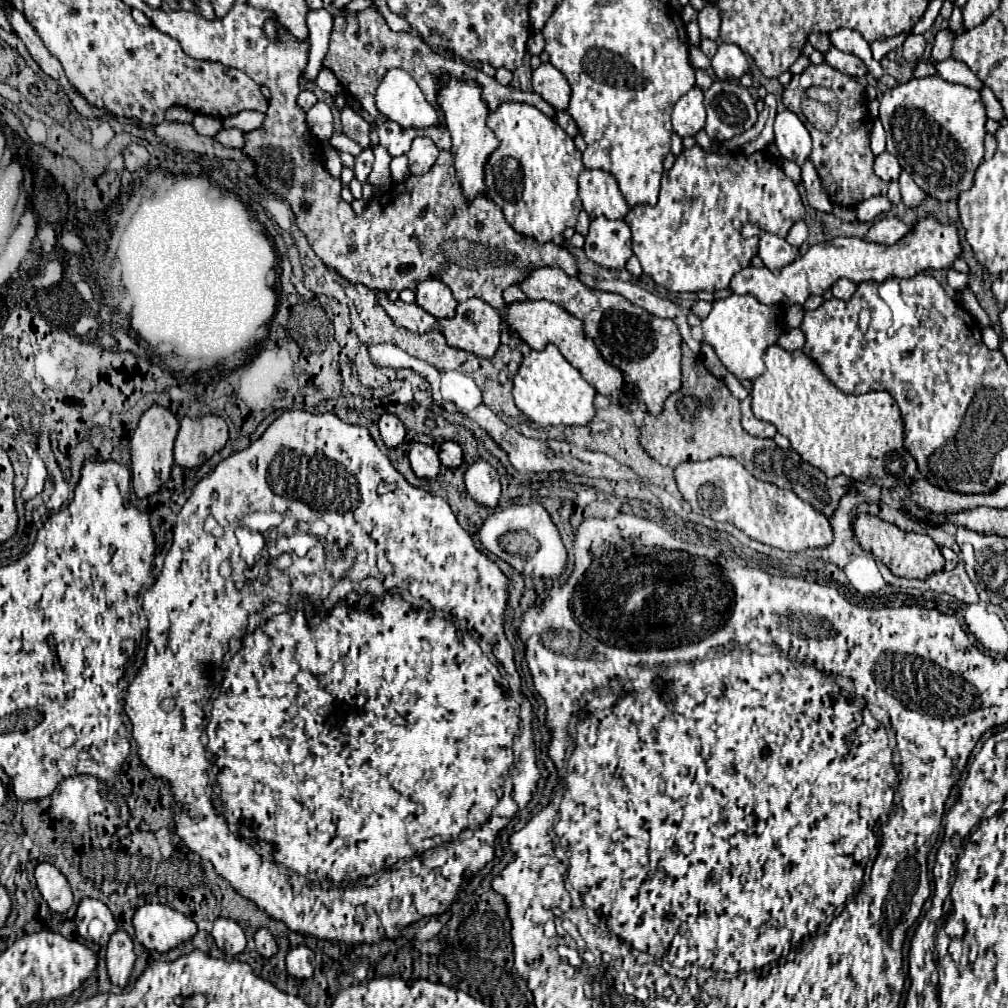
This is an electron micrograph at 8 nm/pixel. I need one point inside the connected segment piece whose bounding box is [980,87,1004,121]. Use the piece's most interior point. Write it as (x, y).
(993, 109)

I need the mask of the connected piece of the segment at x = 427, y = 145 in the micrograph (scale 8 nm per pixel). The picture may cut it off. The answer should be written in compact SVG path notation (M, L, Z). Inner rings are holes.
M416 137L412 141L412 149L408 153L410 157L410 171L414 175L424 175L432 169L432 165L438 159L438 147L430 137Z

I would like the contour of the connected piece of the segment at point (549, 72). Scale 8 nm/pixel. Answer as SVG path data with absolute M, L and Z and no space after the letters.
M542 63L534 75L532 75L532 87L536 93L542 95L544 101L548 101L552 107L556 109L568 109L570 103L570 83L566 81L566 77L552 67L550 63Z

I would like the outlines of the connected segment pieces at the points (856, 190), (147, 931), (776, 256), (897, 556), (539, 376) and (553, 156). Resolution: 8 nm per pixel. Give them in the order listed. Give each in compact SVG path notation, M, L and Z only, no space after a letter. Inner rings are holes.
M826 63L808 65L804 73L794 75L792 81L784 87L782 101L784 101L784 105L786 105L790 111L794 111L794 113L804 121L806 129L808 129L810 135L812 135L814 149L812 149L812 153L810 153L810 161L814 163L814 167L816 167L816 171L818 171L818 177L820 177L824 189L828 191L828 197L830 197L832 205L856 207L860 201L864 201L864 199L868 199L868 197L884 195L884 193L886 193L886 183L884 183L880 177L876 177L876 173L874 173L874 169L872 169L872 165L874 165L874 153L870 151L870 127L872 127L872 117L870 117L870 113L868 113L868 97L866 97L866 93L864 93L864 87L862 87L854 77L850 77L850 75L846 75L846 73L840 73L838 69L834 69L834 67L826 65ZM812 85L828 87L828 89L832 89L832 91L836 93L836 97L838 97L838 103L840 103L840 107L838 107L838 121L836 121L836 125L834 125L834 131L830 131L830 133L824 133L824 131L814 129L812 123L804 121L806 117L804 117L802 111L800 111L800 97L802 97L802 93L804 93L808 87L812 87Z
M160 903L142 905L132 917L136 939L154 951L170 951L196 933L196 923L176 909Z
M744 223L740 233L742 237L758 237L758 257L772 273L778 273L778 269L790 265L798 257L798 247L790 245L784 237L760 229L758 225Z
M860 513L856 517L856 521L854 521L854 535L856 535L856 539L858 539L858 543L860 543L860 547L864 551L878 557L898 577L924 579L930 573L942 571L942 567L944 567L944 557L942 557L938 545L928 535L902 531L896 525L892 525L888 521L882 521L882 519L874 517L874 515Z
M546 345L542 351L530 351L514 375L516 407L536 425L586 425L594 417L596 389L582 379L558 351L556 345Z
M504 101L498 105L496 111L490 111L486 125L496 133L500 145L484 165L484 195L502 209L506 223L514 231L526 237L534 237L538 243L554 241L554 237L562 235L564 229L574 227L578 213L582 211L582 203L578 201L578 175L584 169L584 165L582 151L574 145L572 137L566 135L562 127L558 127L548 115L544 115L534 105L514 101Z

